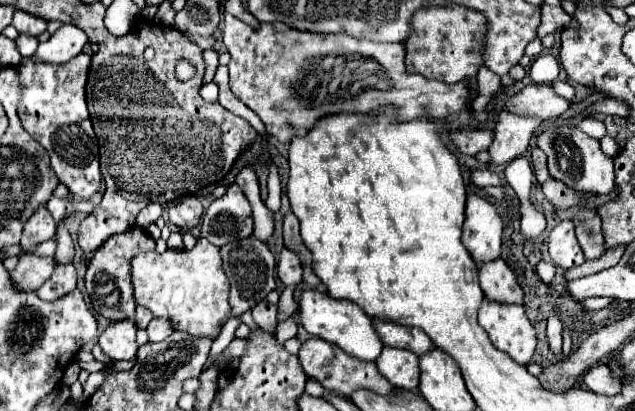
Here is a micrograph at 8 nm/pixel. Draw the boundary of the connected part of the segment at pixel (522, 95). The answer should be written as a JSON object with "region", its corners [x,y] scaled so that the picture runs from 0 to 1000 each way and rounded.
{"region":[[[839,202],[824,221],[817,221],[814,231],[798,236],[792,265],[802,265],[817,280],[846,280],[852,290],[868,290],[890,275],[896,255],[899,246],[880,236],[865,202],[852,202],[852,207]]]}

